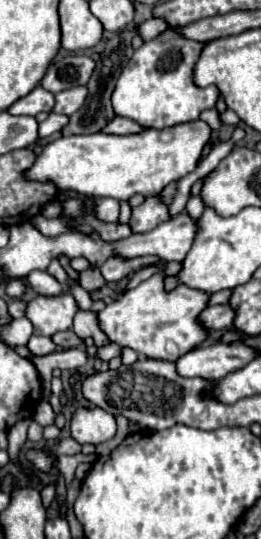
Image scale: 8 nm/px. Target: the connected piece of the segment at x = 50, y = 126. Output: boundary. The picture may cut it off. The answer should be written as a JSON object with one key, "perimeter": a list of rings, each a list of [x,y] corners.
{"perimeter":[[[49,113],[49,117],[47,117],[43,123],[39,123],[39,137],[41,137],[41,139],[51,137],[53,133],[59,133],[67,123],[69,123],[69,117],[67,117],[67,115]]]}

